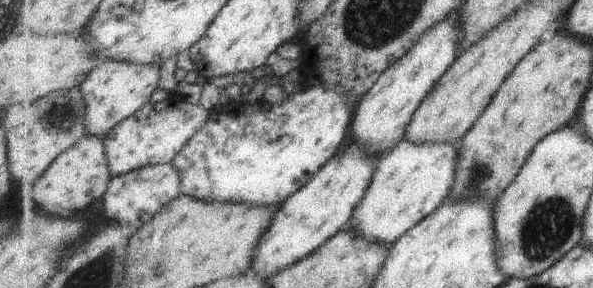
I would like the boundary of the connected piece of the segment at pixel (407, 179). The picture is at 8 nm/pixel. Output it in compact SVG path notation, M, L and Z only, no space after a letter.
M403 139L392 151L380 155L378 170L375 171L362 203L355 209L352 221L345 227L346 231L354 232L356 236L362 236L368 243L392 247L403 235L406 235L408 231L414 229L423 219L446 203L456 179L458 147L459 144L453 145L453 143L415 144Z

